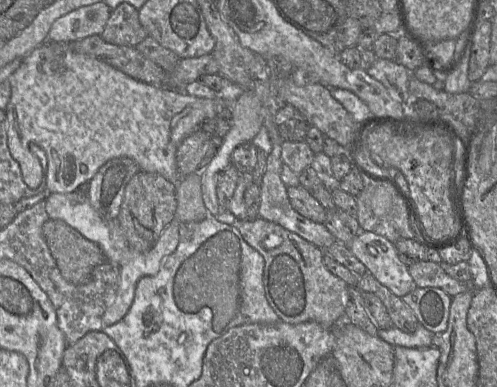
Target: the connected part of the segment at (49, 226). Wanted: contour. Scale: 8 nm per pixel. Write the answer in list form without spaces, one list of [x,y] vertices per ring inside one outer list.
[[[49,218],[43,224],[42,232],[62,277],[69,283],[74,285],[83,284],[91,279],[95,269],[107,263],[111,265],[98,244],[88,240],[62,220]]]

